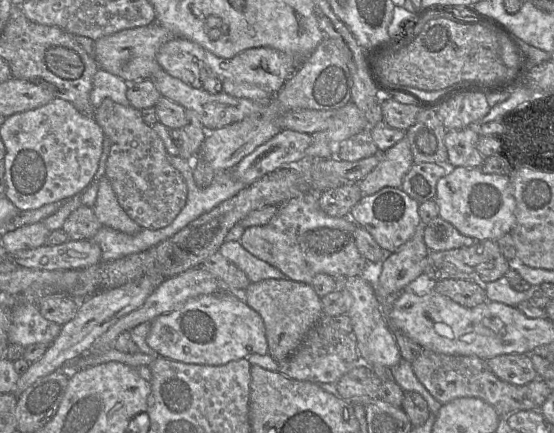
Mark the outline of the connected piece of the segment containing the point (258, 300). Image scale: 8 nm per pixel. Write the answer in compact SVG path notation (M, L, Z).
M288 278L267 279L250 283L245 292L240 294L245 302L263 319L268 354L278 363L298 349L307 333L323 316L321 298L312 286Z

